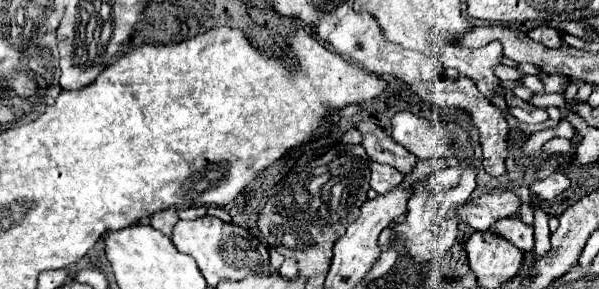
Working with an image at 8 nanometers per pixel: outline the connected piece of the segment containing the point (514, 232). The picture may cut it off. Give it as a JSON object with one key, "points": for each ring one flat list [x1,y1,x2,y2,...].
{"points":[[505,218,499,220,497,224,493,224,493,228,489,228,493,234,499,234,501,238,509,240,511,244,515,244,519,250,523,252,533,252,533,226,521,222,519,218]]}

